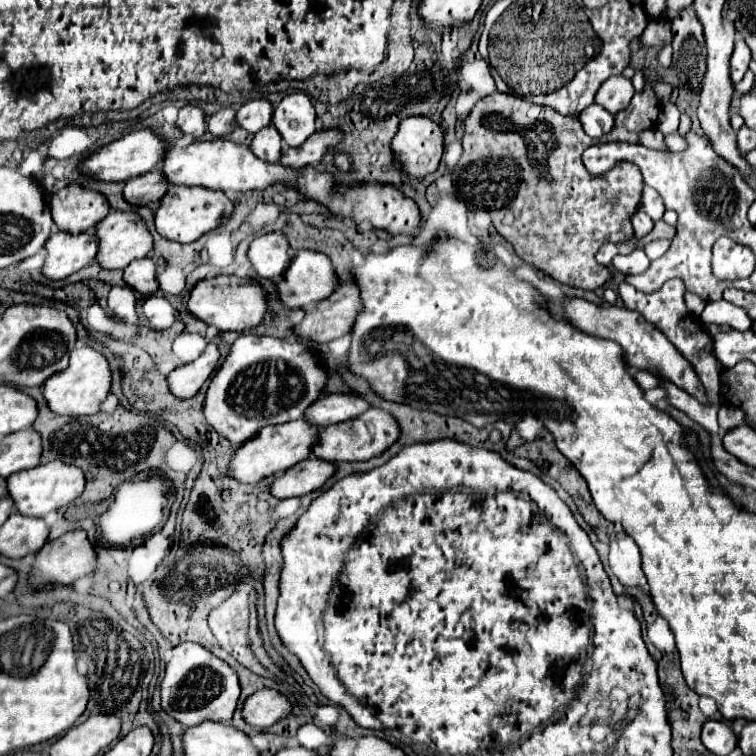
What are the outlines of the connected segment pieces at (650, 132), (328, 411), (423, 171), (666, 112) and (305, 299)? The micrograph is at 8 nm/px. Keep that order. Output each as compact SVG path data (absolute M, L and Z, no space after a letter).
M646 129L640 133L640 143L652 149L664 149L664 135L658 129Z
M334 393L324 395L306 409L306 417L318 427L328 427L344 419L356 419L368 409L368 401L356 393Z
M406 117L400 121L398 133L392 139L392 151L396 161L402 163L404 171L412 177L424 177L438 169L442 151L444 151L444 127L442 123L432 121L430 117Z
M668 103L662 107L662 113L660 113L660 119L658 119L658 129L666 135L670 131L676 131L678 129L678 119L680 119L680 111L674 103Z
M298 251L290 263L290 267L284 273L284 279L278 281L278 297L280 301L290 307L290 309L304 309L308 307L308 303L312 301L320 301L326 299L338 285L338 275L334 271L334 265L330 261L328 255L320 253L320 251Z

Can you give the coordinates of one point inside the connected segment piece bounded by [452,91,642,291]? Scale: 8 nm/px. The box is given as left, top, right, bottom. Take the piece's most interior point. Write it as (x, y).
(560, 217)

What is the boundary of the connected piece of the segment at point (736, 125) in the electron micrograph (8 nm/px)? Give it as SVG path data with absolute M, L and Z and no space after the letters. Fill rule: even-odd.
M735 92L732 96L730 104L730 121L731 121L731 126L735 132L737 132L744 125L744 120L742 119L742 117L740 117L738 113L740 97L741 94Z

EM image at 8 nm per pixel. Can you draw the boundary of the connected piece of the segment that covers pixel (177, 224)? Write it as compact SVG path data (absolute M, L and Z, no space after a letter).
M168 187L168 193L162 197L156 211L156 229L162 237L178 243L194 243L208 231L214 231L222 221L230 219L234 213L234 201L222 191L208 191L204 187Z

